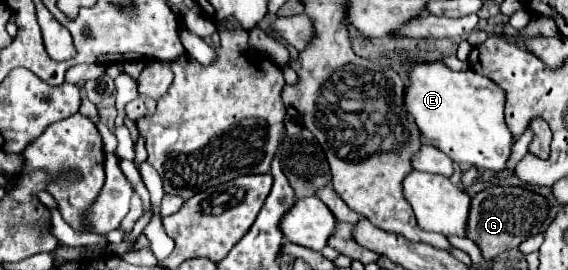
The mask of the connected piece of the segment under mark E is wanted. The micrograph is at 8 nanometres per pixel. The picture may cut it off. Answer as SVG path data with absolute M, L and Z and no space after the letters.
M427 63L415 65L409 73L409 85L405 89L405 107L407 113L415 119L421 133L437 141L437 147L445 151L455 163L471 163L481 169L503 171L507 169L507 161L511 157L513 135L505 123L505 91L495 85L491 79L469 71L453 71L445 63Z

